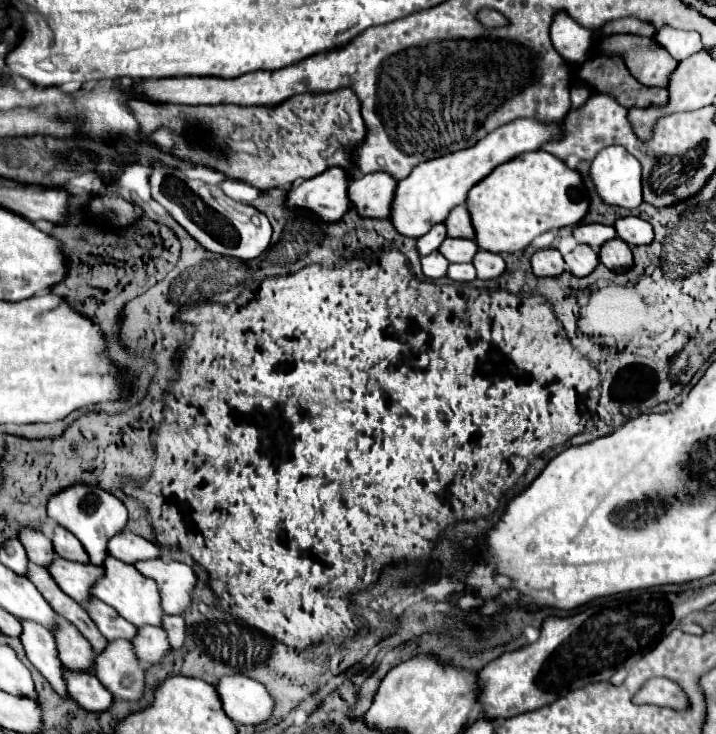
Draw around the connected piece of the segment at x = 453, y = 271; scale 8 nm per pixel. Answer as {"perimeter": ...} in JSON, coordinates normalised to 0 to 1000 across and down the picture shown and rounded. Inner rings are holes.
{"perimeter":[[[648,358],[648,361],[628,361],[623,369],[623,377],[628,377],[631,383],[662,383],[665,380],[665,366],[659,364],[659,358]]]}

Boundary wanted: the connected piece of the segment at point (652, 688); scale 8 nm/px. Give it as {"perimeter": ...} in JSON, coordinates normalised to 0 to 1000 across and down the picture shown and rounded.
{"perimeter":[[[913,922],[913,925],[905,925],[894,939],[891,944],[883,950],[883,958],[913,958],[913,960],[927,960],[927,963],[958,963],[958,952],[955,952],[955,944],[950,941],[950,936],[944,936],[944,931],[933,928],[933,925],[922,925],[922,922]]]}

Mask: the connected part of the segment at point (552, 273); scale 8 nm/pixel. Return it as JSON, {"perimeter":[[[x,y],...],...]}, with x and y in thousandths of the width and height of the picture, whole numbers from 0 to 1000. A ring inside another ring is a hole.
{"perimeter":[[[757,339],[743,347],[743,369],[749,377],[777,377],[791,369],[791,358],[779,339]]]}

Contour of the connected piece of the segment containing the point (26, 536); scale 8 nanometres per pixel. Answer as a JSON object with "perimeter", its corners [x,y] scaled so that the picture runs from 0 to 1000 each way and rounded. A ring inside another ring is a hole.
{"perimeter":[[[31,718],[25,734],[28,734],[28,740],[34,740],[39,762],[45,767],[64,772],[64,767],[75,762],[73,737],[59,723],[53,723],[47,718]]]}

